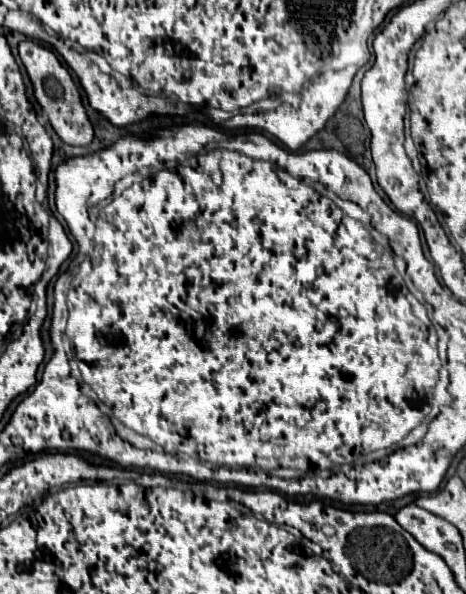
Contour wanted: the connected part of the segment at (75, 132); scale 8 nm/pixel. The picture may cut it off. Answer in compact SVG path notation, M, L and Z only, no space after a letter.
M24 40L18 46L18 54L20 60L28 72L28 78L32 82L34 88L34 98L36 102L42 106L42 110L46 112L52 128L56 130L56 134L70 146L86 146L92 142L92 124L86 116L84 104L82 104L82 96L80 90L76 86L76 82L72 80L68 68L64 68L60 64L60 60L56 58L56 54L44 46L40 46L34 40Z

